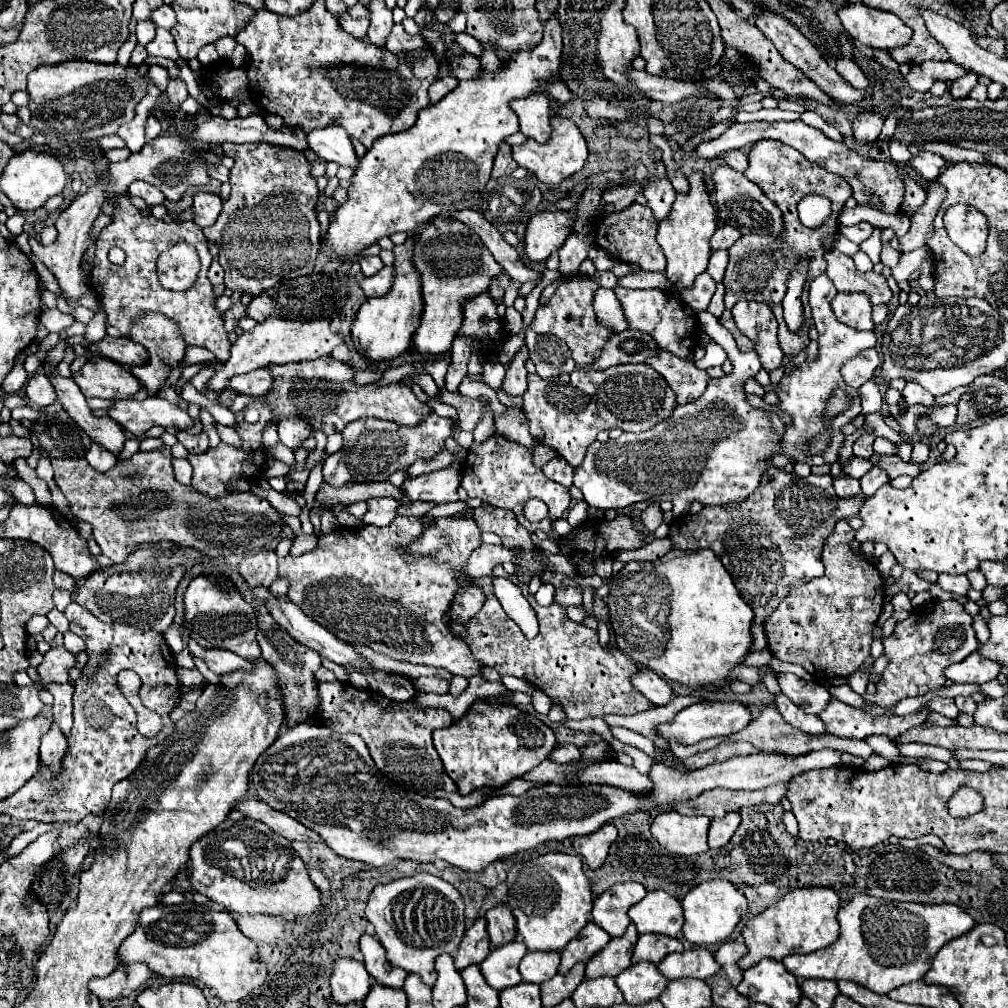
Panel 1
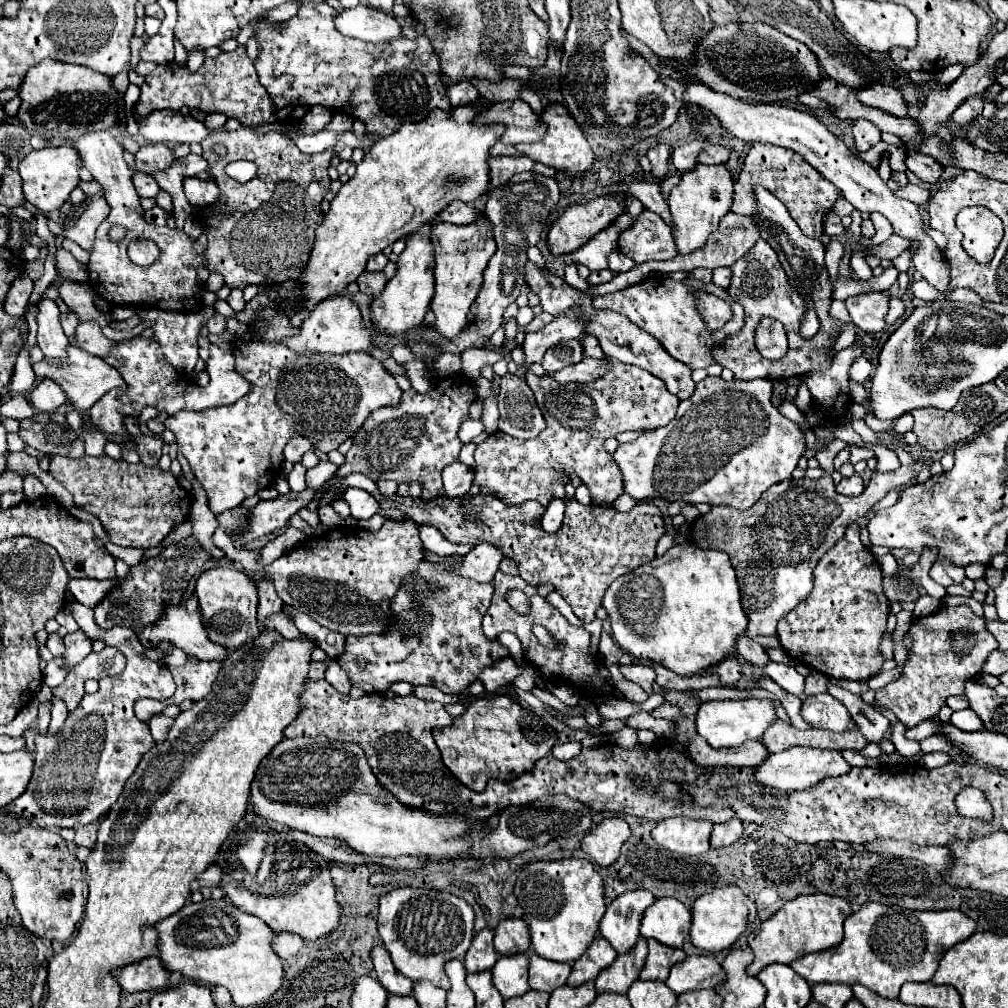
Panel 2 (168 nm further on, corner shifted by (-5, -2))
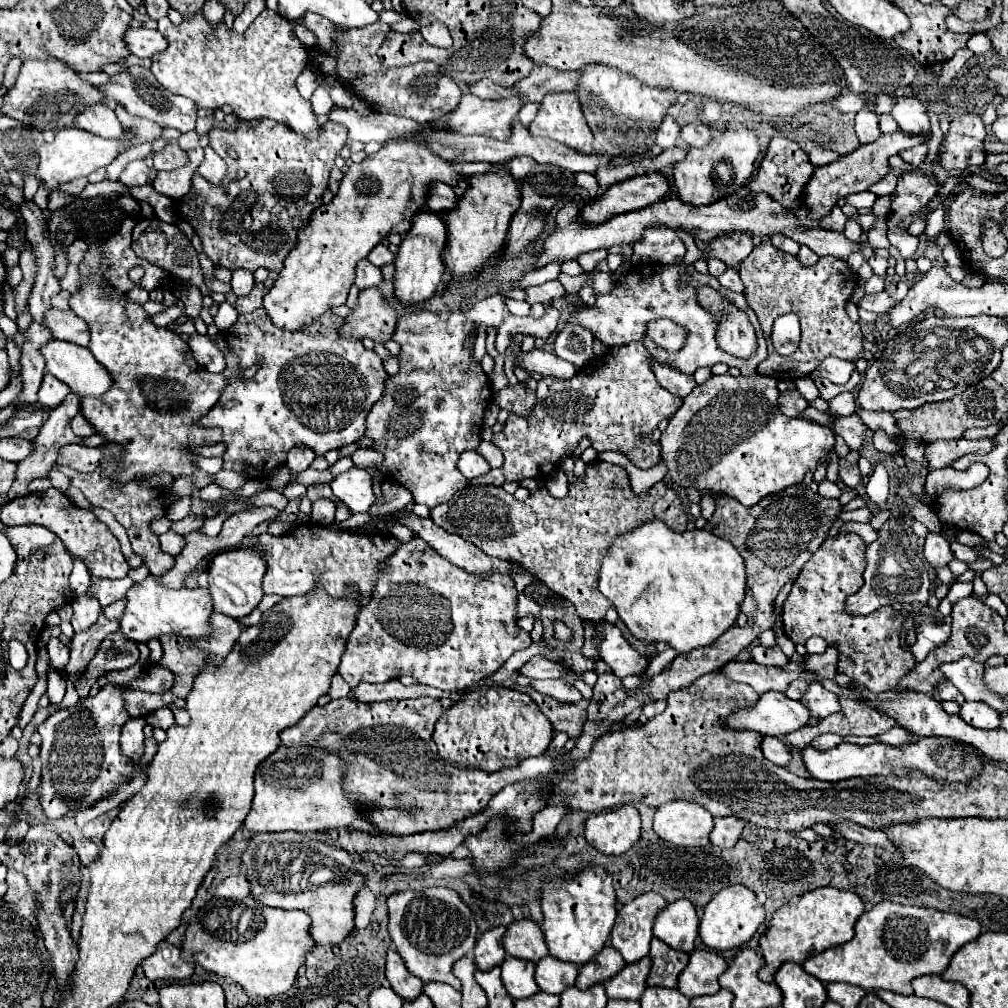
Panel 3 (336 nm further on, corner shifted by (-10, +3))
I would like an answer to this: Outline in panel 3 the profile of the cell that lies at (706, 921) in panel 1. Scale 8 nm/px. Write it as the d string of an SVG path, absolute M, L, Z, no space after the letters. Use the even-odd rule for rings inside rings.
M730 885L722 889L706 907L700 921L700 939L708 949L728 951L746 945L760 923L764 921L764 907L758 903L756 895L744 885Z

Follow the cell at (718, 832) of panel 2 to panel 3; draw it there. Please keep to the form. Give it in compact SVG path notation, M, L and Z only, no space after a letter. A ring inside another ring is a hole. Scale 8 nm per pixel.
M716 817L714 829L710 833L710 843L718 847L734 847L746 821L738 817Z

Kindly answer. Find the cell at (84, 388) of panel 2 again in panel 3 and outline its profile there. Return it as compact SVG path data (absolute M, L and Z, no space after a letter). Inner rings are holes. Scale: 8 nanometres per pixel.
M50 339L48 345L40 347L40 353L46 359L46 373L66 383L80 397L100 397L112 387L108 371L86 347Z

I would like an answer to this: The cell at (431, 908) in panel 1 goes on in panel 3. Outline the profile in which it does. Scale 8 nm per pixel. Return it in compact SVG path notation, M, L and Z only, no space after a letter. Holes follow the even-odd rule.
M446 887L402 891L388 897L388 911L388 931L408 971L424 983L442 981L460 991L460 979L454 977L452 965L468 955L476 943L476 923L460 895Z

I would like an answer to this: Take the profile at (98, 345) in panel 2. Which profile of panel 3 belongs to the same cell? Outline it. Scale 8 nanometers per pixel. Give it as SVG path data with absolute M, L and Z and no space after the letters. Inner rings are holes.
M48 309L48 315L44 319L44 327L52 333L54 339L60 341L70 341L76 345L88 345L90 341L90 331L84 319L74 315L72 311L58 311L58 309Z

